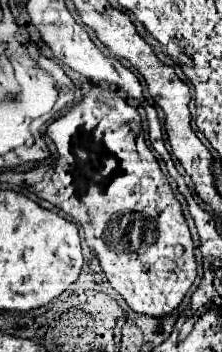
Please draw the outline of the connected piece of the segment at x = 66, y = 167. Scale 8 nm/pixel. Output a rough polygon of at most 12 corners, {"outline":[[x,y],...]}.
{"outline":[[91,88],[23,184],[161,318],[197,276],[139,112]]}

